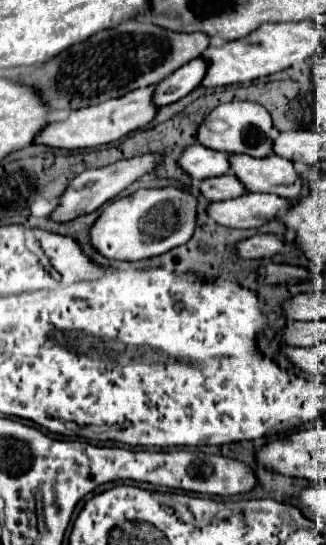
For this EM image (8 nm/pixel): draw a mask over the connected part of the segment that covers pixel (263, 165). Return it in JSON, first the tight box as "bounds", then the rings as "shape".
{"bounds":[231,154,303,200],"shape":[[[231,154],[231,170],[245,180],[249,192],[272,193],[287,200],[299,198],[303,192],[303,176],[291,160],[281,156],[251,158],[247,154]]]}

